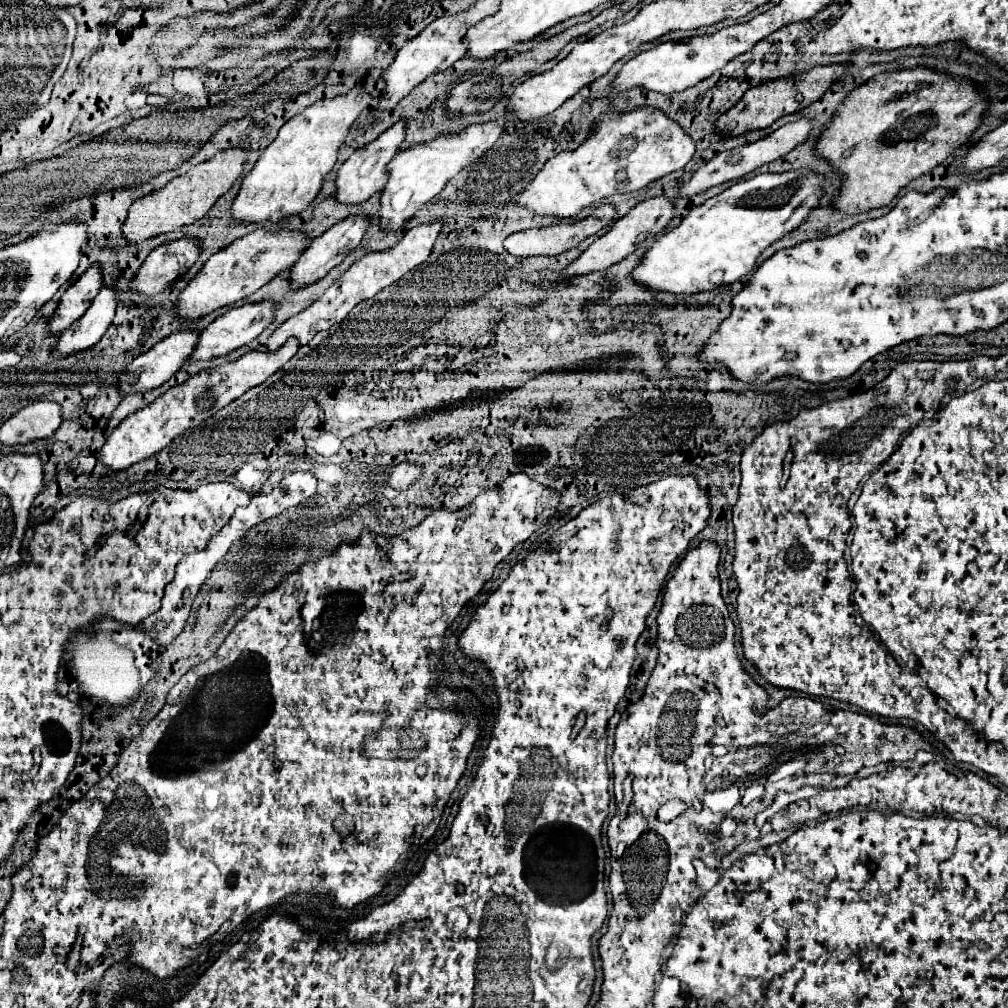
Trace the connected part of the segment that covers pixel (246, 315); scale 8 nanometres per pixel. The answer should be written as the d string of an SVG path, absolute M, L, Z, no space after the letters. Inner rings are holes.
M261 301L257 305L241 305L235 307L231 311L227 311L225 315L217 317L199 337L193 353L189 355L187 361L209 361L213 357L225 357L229 355L233 349L239 349L247 343L251 343L267 325L269 321L273 321L273 303Z

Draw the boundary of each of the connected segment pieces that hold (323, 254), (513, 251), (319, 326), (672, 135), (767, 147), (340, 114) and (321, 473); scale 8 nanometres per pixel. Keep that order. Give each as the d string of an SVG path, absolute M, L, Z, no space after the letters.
M349 217L337 225L333 225L329 231L325 231L321 237L313 239L311 245L301 253L301 257L297 259L297 263L289 269L289 285L293 291L297 289L303 289L319 279L323 279L335 265L339 265L357 245L359 241L363 239L365 235L365 229L367 229L367 219L361 219L361 217Z
M613 205L599 207L603 217L589 215L577 223L559 223L543 229L529 229L513 233L503 241L509 255L515 257L535 257L535 255L559 255L567 249L577 247L583 239L595 235L613 219Z
M435 221L435 223L427 223L427 225L417 225L413 229L409 229L405 233L405 237L397 243L397 247L389 249L389 251L383 251L383 253L367 253L363 255L359 261L355 261L347 273L335 283L331 285L325 295L315 301L309 309L301 311L299 315L291 317L289 321L285 321L283 325L279 325L273 335L269 337L267 341L267 351L277 351L289 337L295 337L301 345L307 345L313 335L317 335L319 331L327 331L329 327L333 327L335 323L343 321L347 317L347 313L361 301L365 299L373 299L381 289L385 289L387 285L395 283L397 279L401 279L407 271L415 269L417 265L421 265L423 261L427 261L427 257L431 255L433 247L435 247L435 241L437 241L437 235L441 235L443 231L443 223L441 221Z
M643 107L619 117L615 117L615 113L611 113L611 117L603 115L601 123L579 149L549 159L523 191L509 197L509 203L527 207L539 217L553 215L569 219L583 207L599 203L605 197L639 191L649 183L683 169L693 153L695 141L657 109Z
M799 119L795 123L787 123L783 125L781 129L773 131L771 135L767 135L765 139L759 139L755 143L747 143L747 145L741 145L737 149L731 149L731 151L723 151L723 153L717 153L711 161L707 161L703 167L699 167L693 177L681 187L679 191L679 197L691 197L691 195L697 195L697 193L703 193L715 185L721 185L725 181L735 181L735 179L743 179L745 175L749 175L751 171L755 171L757 167L765 165L765 163L771 163L783 155L787 155L791 149L795 149L797 145L801 145L809 133L809 127L811 123L807 119Z
M351 91L349 95L319 101L287 121L279 129L277 139L269 143L269 147L259 155L255 167L243 177L241 189L233 199L231 219L235 223L279 223L303 213L317 197L325 175L333 169L339 145L347 137L355 119L371 105L371 101L373 99L369 95Z
M313 463L315 467L315 477L321 481L329 481L329 483L339 483L347 477L347 473L337 467L337 465L323 465L323 463Z

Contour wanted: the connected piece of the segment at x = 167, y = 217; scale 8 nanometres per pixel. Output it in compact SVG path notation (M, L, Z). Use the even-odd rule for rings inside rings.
M225 149L225 151L217 153L211 161L195 165L193 169L189 169L189 173L169 181L163 189L137 199L131 205L129 217L125 219L125 223L121 227L123 239L129 245L137 245L149 237L157 237L157 235L175 231L179 227L191 225L197 219L205 217L209 213L209 209L215 205L215 201L221 195L225 195L231 189L233 181L243 173L245 161L247 159L245 159L243 149Z

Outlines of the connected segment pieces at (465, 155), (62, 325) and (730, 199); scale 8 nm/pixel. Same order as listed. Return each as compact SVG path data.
M497 123L471 125L461 133L445 135L431 143L423 143L423 145L415 145L411 149L399 151L387 167L389 179L379 199L381 209L377 213L377 219L379 219L381 231L385 233L399 231L409 219L415 217L415 213L427 201L431 201L447 185L447 181L451 181L463 167L471 165L485 151L489 151L493 143L499 139L501 131L503 131L503 125L497 125Z
M93 265L63 293L59 307L55 309L53 317L49 317L47 321L47 333L61 335L73 321L77 321L87 311L93 297L99 293L101 285L103 285L101 269Z
M797 169L789 173L763 173L753 179L737 181L719 195L707 199L703 205L691 209L677 227L663 233L643 255L641 265L637 265L629 277L647 287L651 293L673 293L673 295L693 295L701 291L711 291L717 285L729 285L751 273L757 257L777 239L791 233L801 221L813 211L821 197L821 185L825 179L811 173L809 169Z

